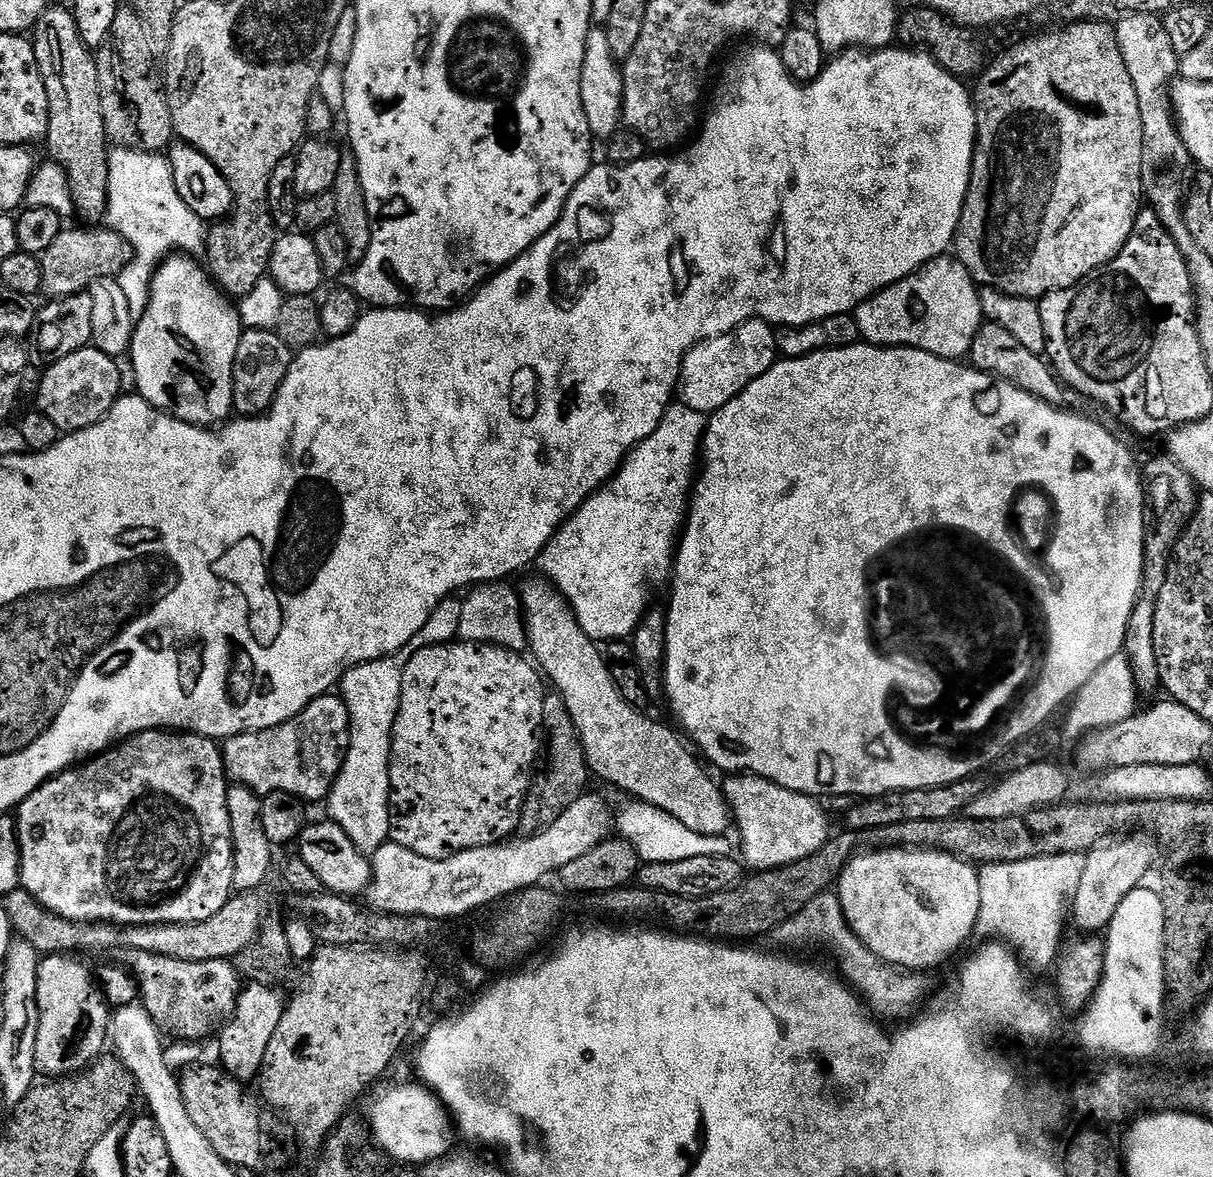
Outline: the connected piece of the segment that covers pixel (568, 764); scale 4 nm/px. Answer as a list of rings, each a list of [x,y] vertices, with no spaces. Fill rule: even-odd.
[[[563,710],[545,711],[542,729],[542,759],[538,764],[532,787],[528,789],[528,797],[520,811],[518,832],[521,837],[536,836],[552,825],[558,816],[566,814],[578,797],[585,795],[584,788],[590,781],[588,759],[582,746],[582,738],[578,734],[578,726],[574,726],[574,718]]]

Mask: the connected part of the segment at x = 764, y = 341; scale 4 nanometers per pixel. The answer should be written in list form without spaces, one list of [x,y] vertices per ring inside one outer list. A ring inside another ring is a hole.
[[[757,319],[739,324],[732,332],[695,344],[684,356],[678,385],[679,403],[695,412],[716,412],[726,406],[726,402],[742,394],[742,390],[750,386],[754,378],[766,374],[766,370],[770,370],[777,359],[773,325]]]

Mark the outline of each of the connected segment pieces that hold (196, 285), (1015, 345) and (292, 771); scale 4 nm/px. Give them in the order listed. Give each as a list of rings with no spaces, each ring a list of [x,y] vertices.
[[[173,254],[156,269],[148,305],[142,318],[136,321],[130,361],[136,375],[135,391],[146,403],[187,424],[212,428],[223,425],[234,412],[232,375],[242,325],[237,305],[216,287],[216,281],[205,271],[201,261],[199,264],[196,260],[199,259],[188,254]]]
[[[985,323],[972,340],[967,359],[971,367],[977,368],[980,372],[988,372],[997,380],[1008,380],[1042,402],[1053,404],[1056,408],[1064,408],[1067,405],[1069,393],[1051,363],[1044,356],[1026,350],[1026,346],[1022,346],[1022,342],[1017,342],[1009,332],[1002,330],[1002,326]]]
[[[336,694],[319,696],[306,706],[292,720],[267,728],[261,732],[243,732],[229,736],[223,741],[224,770],[232,784],[241,784],[265,798],[275,792],[285,792],[303,802],[310,800],[327,801],[334,782],[344,765],[350,746],[350,714],[346,702]]]

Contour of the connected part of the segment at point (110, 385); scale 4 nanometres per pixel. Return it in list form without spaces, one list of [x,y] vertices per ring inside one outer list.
[[[97,348],[74,350],[74,354],[43,369],[35,407],[46,414],[62,434],[86,430],[102,422],[122,395],[120,368],[116,364],[119,363],[113,357],[102,354]]]

